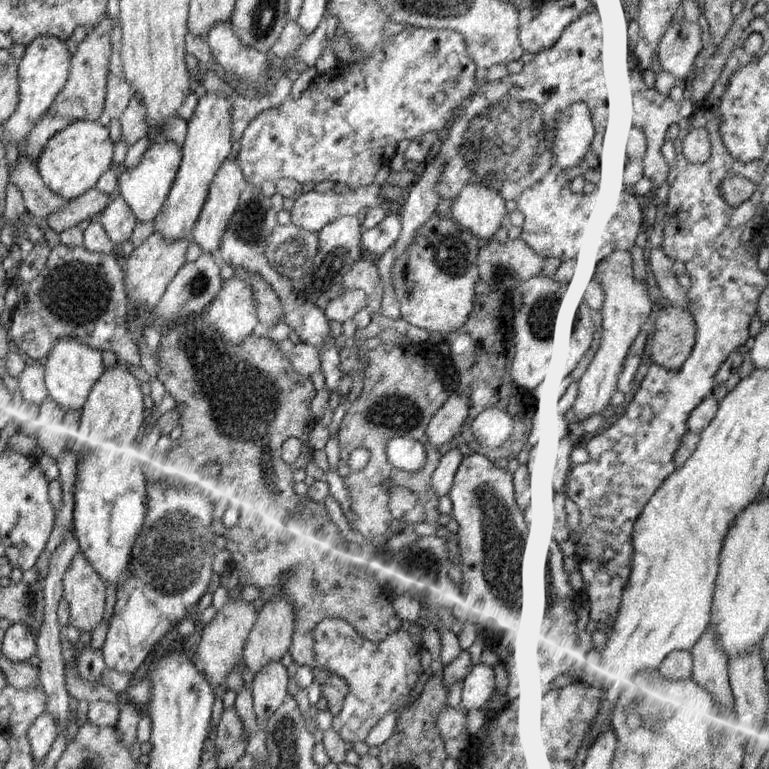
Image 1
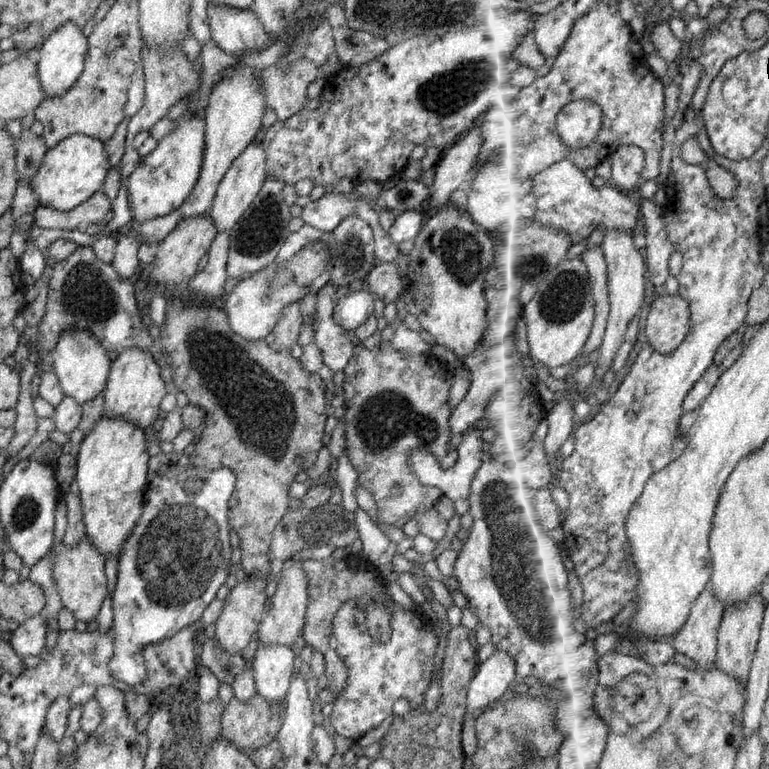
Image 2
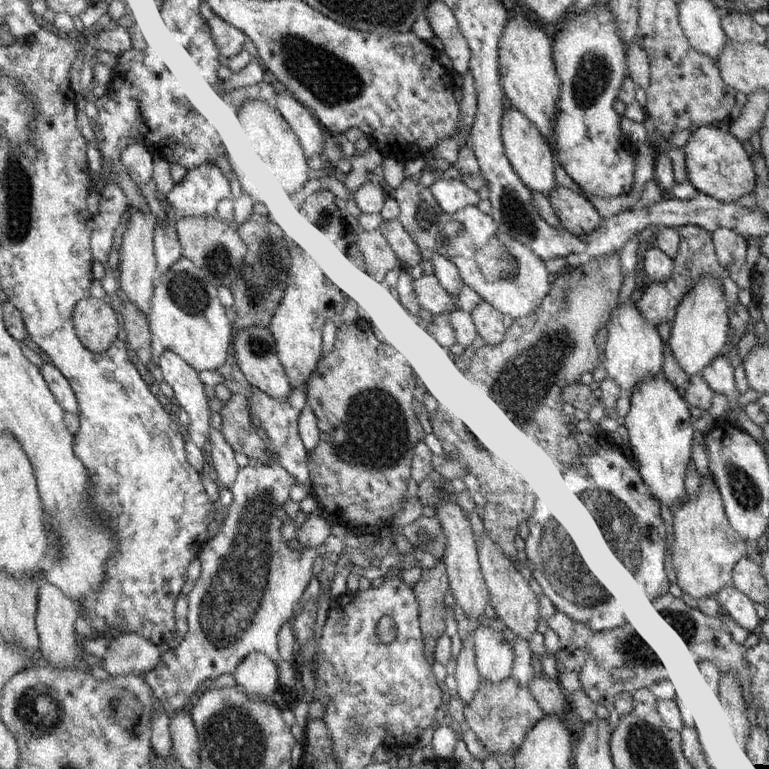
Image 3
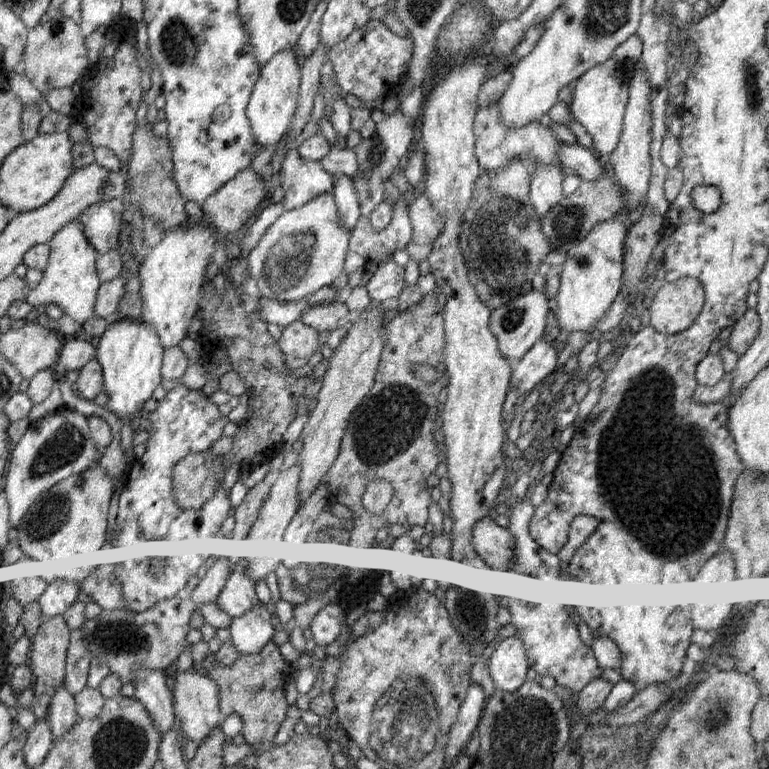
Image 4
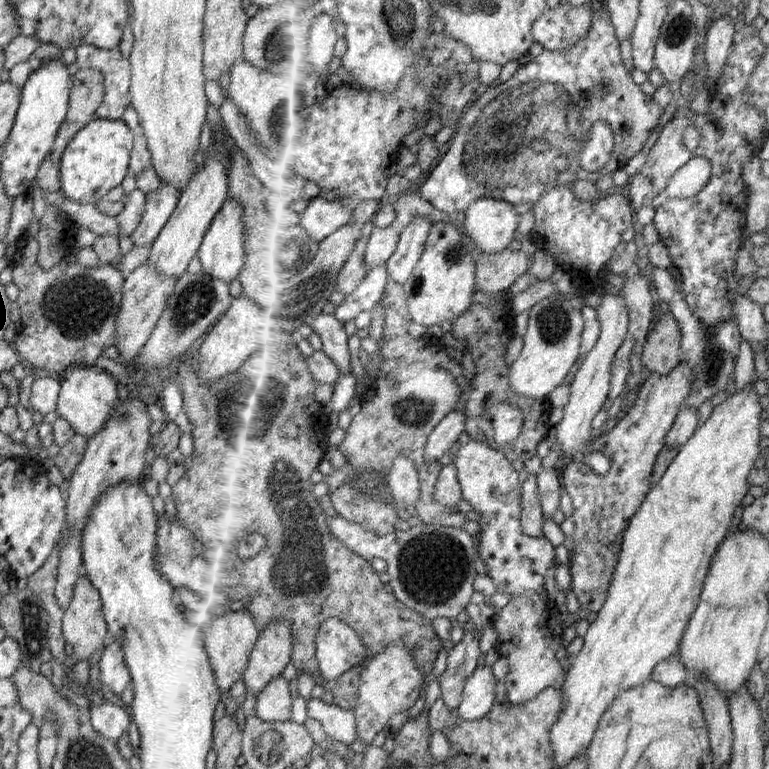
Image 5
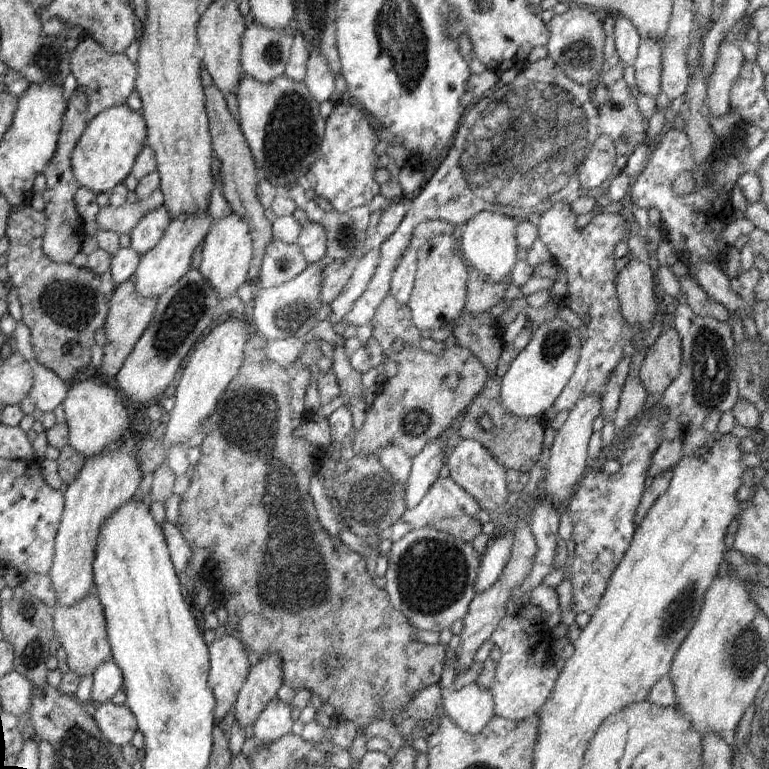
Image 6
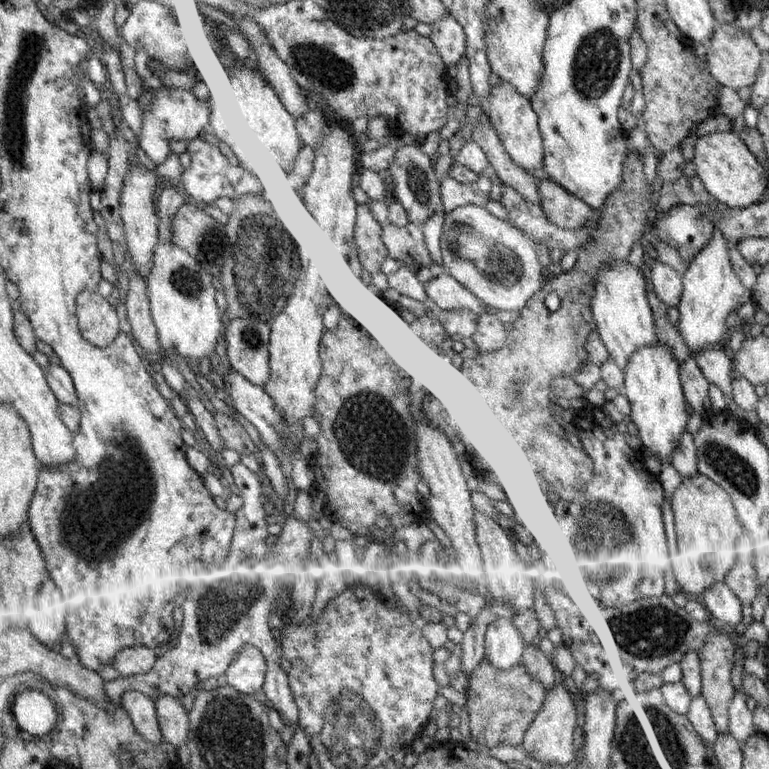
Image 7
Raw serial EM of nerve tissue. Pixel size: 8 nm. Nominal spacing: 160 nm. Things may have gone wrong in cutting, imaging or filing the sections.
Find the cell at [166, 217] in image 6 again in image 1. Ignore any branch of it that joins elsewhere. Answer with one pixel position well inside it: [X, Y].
[144, 190]

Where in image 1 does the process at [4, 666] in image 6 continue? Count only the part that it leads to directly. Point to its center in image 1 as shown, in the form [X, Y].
[20, 642]

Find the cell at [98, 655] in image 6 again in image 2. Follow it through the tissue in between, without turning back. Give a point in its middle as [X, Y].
[79, 571]

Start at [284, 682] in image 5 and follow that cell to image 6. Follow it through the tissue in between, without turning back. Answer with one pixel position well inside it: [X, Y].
[276, 721]

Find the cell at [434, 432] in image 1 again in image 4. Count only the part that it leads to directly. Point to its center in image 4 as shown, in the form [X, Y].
[519, 325]

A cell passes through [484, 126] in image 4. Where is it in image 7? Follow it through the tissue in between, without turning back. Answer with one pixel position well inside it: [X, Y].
[211, 175]

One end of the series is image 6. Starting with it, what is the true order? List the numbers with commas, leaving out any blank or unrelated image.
6, 5, 1, 2, 3, 7, 4

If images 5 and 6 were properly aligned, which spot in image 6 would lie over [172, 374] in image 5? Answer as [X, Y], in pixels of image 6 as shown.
[173, 368]

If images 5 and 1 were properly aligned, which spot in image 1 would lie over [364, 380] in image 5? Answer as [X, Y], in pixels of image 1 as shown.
[355, 384]

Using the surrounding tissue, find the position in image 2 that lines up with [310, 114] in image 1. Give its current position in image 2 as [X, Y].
[327, 122]

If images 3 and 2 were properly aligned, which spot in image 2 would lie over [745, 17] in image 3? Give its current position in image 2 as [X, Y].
[33, 29]

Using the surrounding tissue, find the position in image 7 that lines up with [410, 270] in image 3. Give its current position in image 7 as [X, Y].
[414, 271]

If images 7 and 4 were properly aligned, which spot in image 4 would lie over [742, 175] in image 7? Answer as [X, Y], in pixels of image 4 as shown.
[38, 175]

